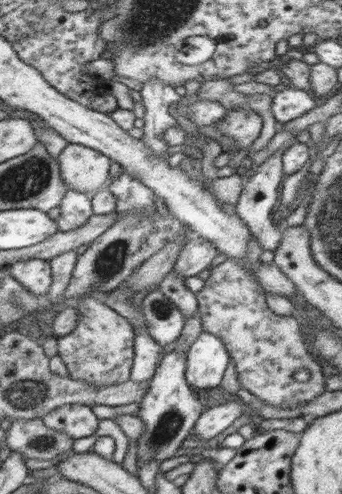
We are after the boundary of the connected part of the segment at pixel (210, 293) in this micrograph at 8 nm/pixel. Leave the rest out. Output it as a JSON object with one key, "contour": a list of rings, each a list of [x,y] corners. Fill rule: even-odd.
{"contour":[[[251,235],[248,246],[248,259],[245,262],[231,260],[228,258],[224,263],[217,266],[211,266],[211,274],[203,288],[195,292],[198,299],[198,311],[203,321],[203,329],[205,333],[213,333],[222,340],[230,358],[233,359],[238,373],[238,381],[240,385],[250,391],[251,394],[257,396],[258,399],[268,405],[275,405],[281,408],[304,407],[309,401],[318,397],[325,391],[326,377],[321,372],[321,366],[311,353],[307,351],[307,346],[301,338],[299,330],[299,322],[295,316],[283,316],[275,314],[265,299],[265,291],[261,289],[261,285],[255,281],[254,267],[257,265],[255,257],[258,258],[263,251],[259,239]],[[297,369],[307,369],[309,371],[309,380],[299,382],[293,378],[293,373]]]}

